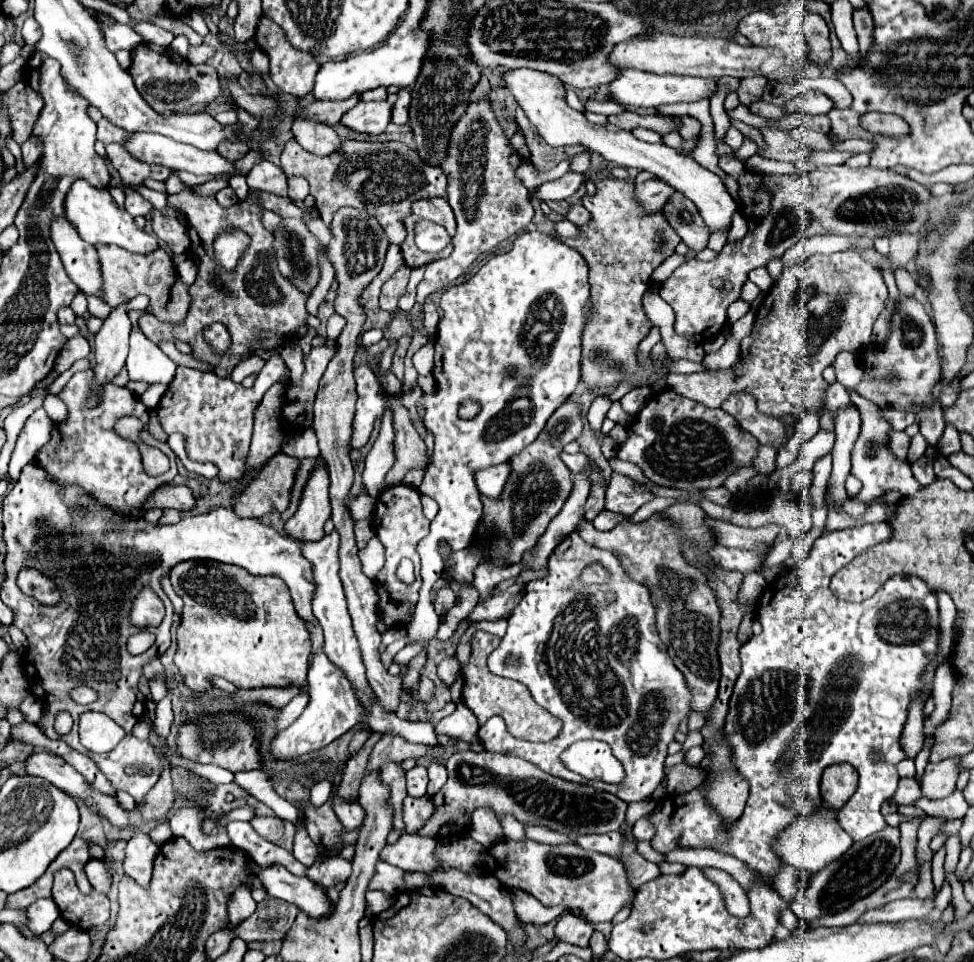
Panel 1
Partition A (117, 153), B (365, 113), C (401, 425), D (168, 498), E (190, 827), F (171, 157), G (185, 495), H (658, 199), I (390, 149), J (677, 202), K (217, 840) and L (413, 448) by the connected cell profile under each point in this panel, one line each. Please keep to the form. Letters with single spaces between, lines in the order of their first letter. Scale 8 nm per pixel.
A
B
C L
D G
E K
F
H
I
J

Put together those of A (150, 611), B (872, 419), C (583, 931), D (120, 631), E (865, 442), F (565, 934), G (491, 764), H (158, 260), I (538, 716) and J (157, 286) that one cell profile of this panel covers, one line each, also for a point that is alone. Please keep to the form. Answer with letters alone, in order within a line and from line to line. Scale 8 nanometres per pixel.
A
B E
C F
D
G
H J
I

